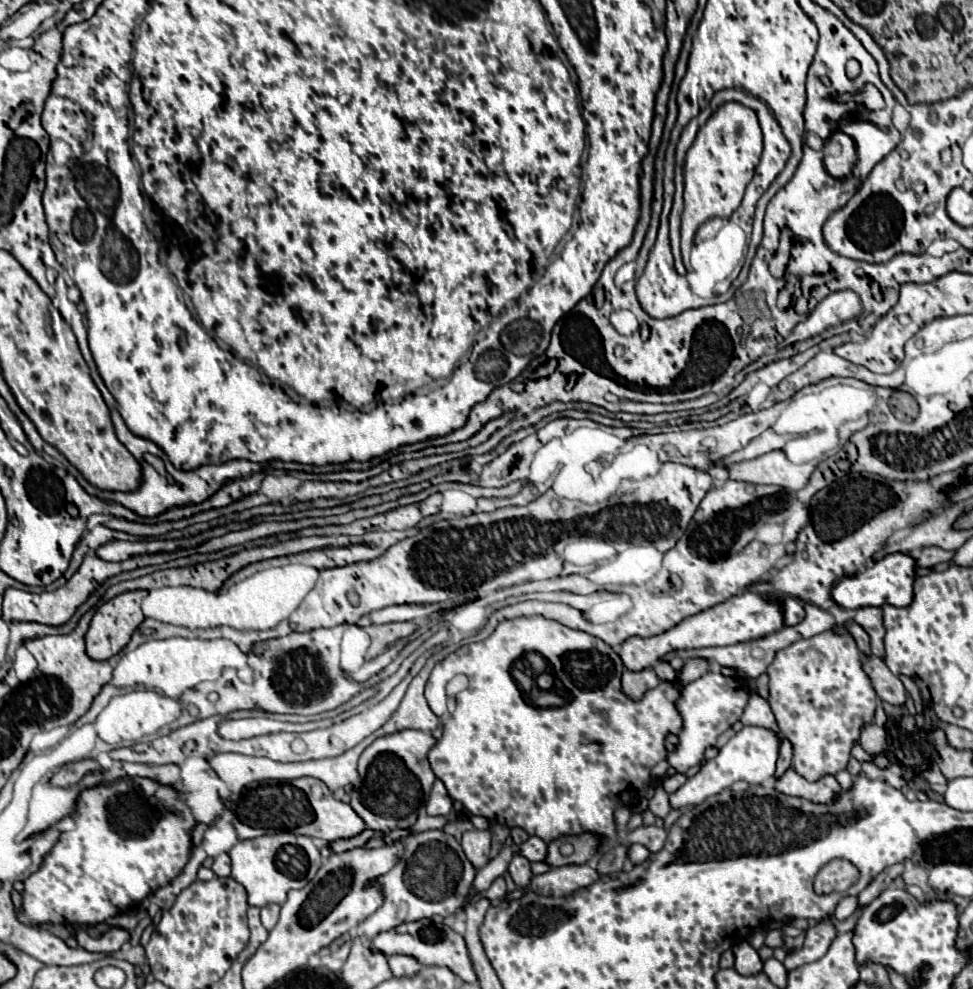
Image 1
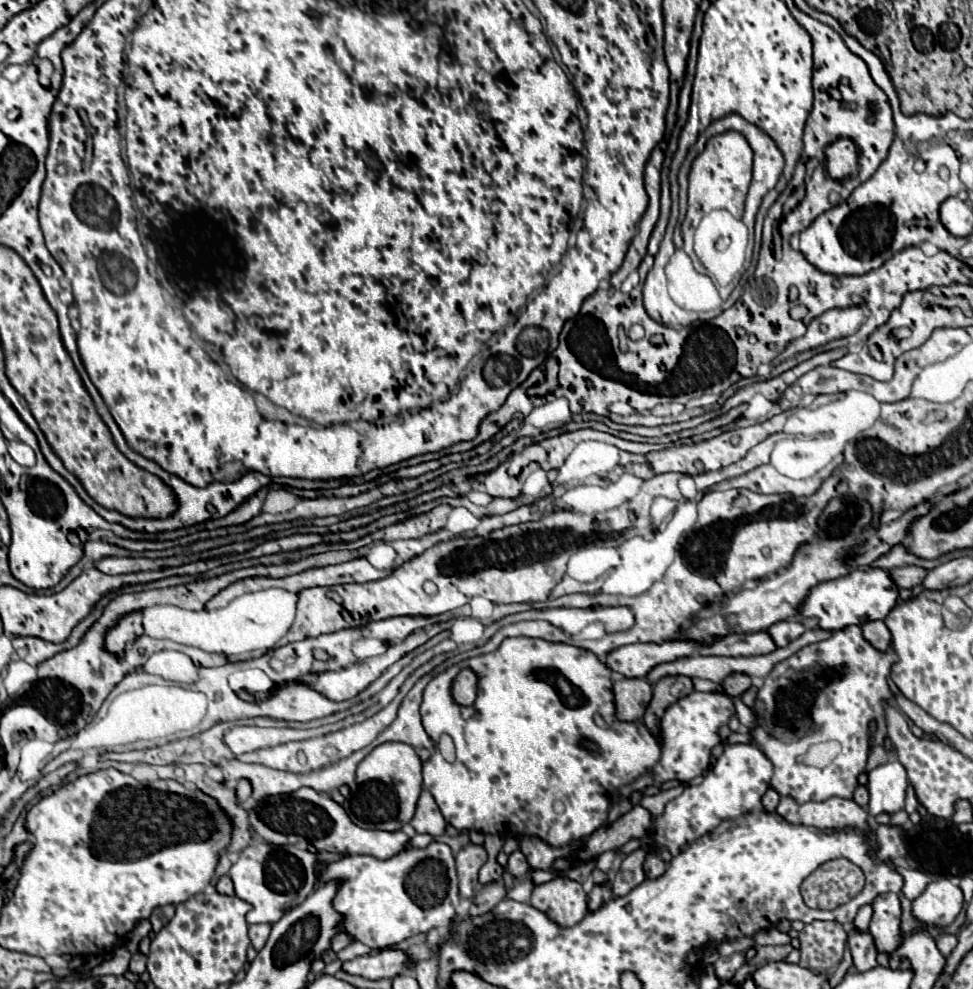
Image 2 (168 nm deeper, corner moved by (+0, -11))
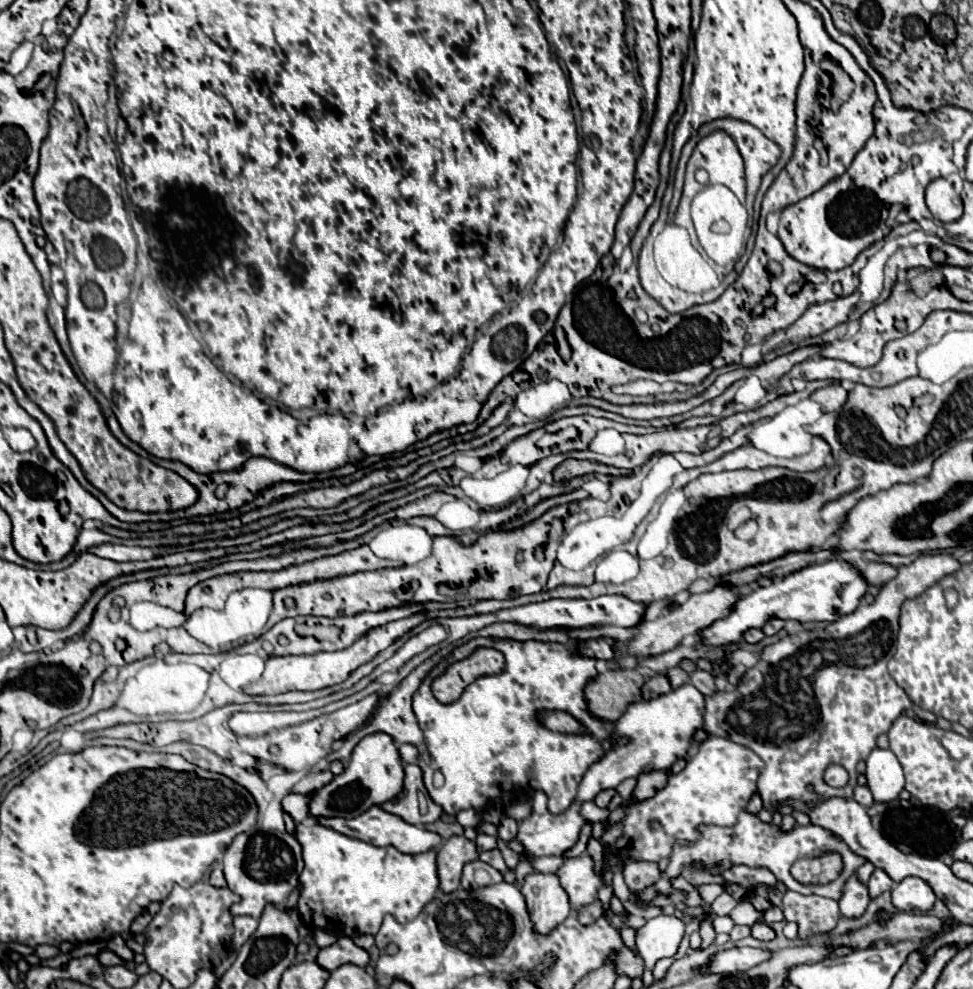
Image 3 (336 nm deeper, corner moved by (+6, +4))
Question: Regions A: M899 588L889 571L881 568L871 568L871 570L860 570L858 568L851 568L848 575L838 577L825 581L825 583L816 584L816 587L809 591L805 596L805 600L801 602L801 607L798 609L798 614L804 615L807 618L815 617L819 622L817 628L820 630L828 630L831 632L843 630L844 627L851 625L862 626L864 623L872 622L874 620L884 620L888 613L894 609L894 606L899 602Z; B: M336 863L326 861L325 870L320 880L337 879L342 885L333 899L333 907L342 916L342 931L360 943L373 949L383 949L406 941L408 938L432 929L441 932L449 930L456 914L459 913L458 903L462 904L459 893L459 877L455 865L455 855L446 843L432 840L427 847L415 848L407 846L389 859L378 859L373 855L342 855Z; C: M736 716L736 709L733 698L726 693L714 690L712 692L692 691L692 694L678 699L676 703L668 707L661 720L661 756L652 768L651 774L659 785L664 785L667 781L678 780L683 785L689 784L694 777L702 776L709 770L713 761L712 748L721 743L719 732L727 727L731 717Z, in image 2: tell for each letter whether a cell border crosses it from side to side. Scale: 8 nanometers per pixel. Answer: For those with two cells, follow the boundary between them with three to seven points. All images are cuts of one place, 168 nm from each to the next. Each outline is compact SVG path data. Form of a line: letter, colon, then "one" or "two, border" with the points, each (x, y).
A: one
B: one
C: one

